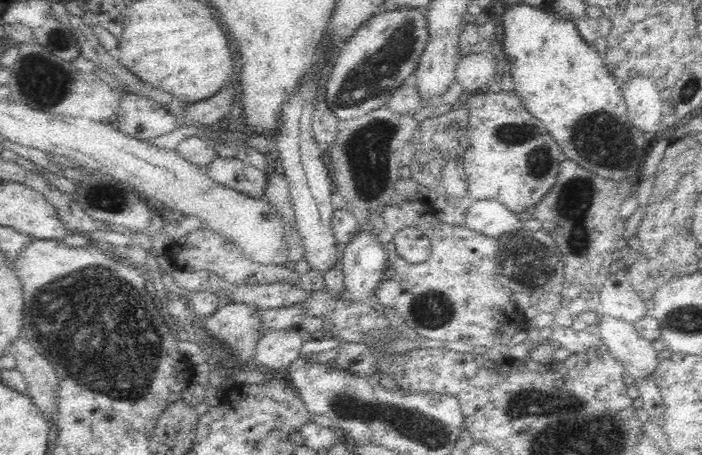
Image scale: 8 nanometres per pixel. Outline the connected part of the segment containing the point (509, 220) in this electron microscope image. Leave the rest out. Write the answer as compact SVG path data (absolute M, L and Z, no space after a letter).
M497 200L473 201L463 213L464 223L470 230L495 239L506 232L532 226L528 215L514 213Z

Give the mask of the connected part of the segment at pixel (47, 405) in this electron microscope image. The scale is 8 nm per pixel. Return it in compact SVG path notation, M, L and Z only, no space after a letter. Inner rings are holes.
M16 340L12 346L8 346L8 350L6 350L7 354L14 354L14 356L8 356L8 361L12 364L16 364L13 366L18 369L26 379L26 384L28 388L26 388L25 394L31 398L31 400L36 404L36 406L42 408L44 410L44 414L48 416L48 420L52 422L52 416L56 414L56 410L58 410L58 406L56 406L56 392L58 392L58 380L56 380L56 372L54 372L54 368L48 364L48 360L46 358L42 358L32 346L30 346L30 342L22 342L22 340Z

